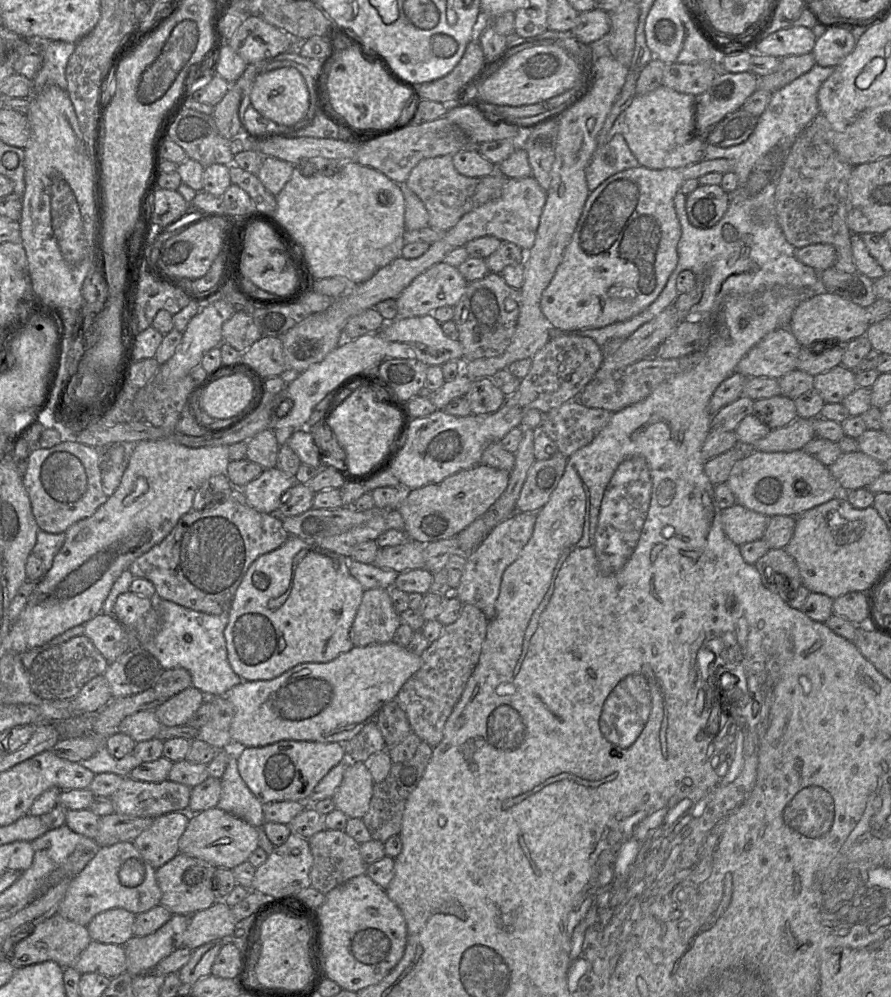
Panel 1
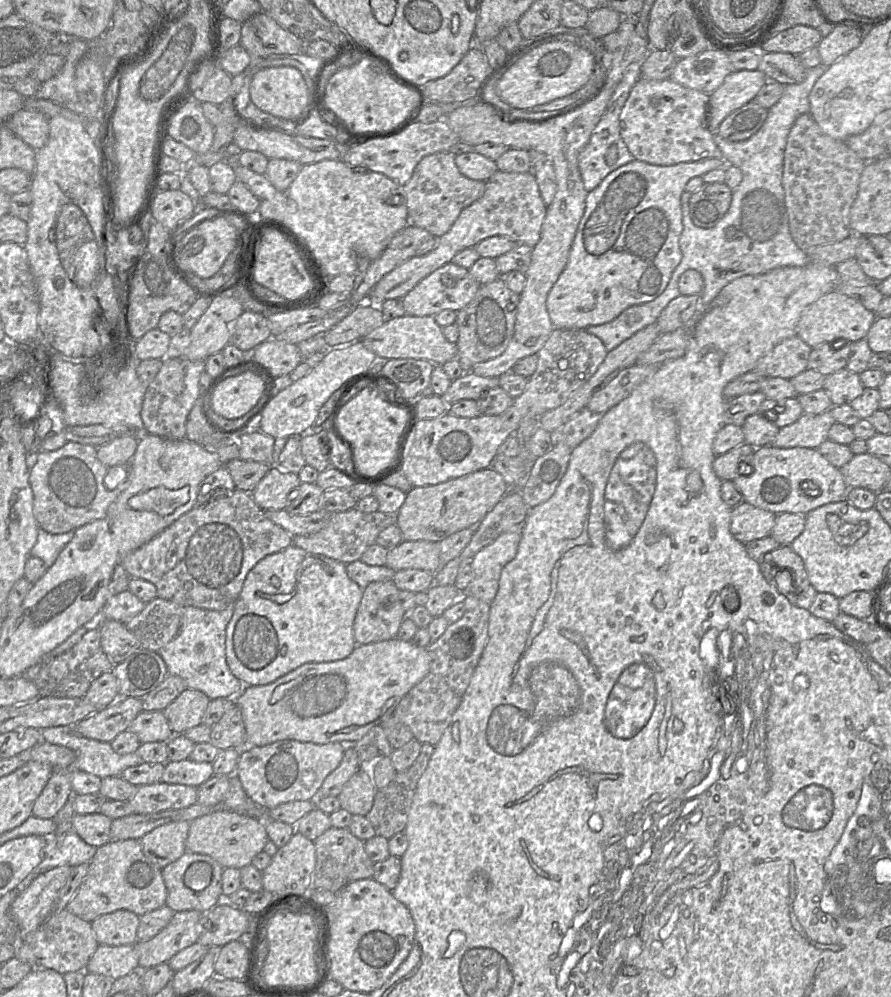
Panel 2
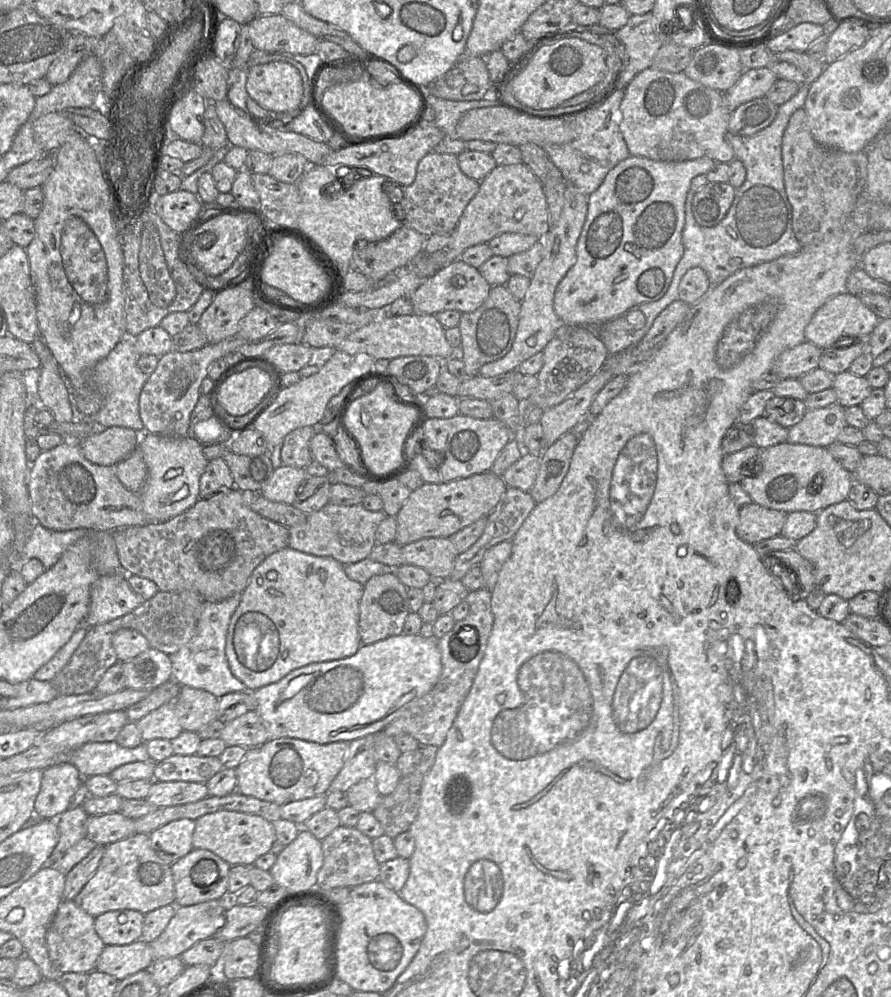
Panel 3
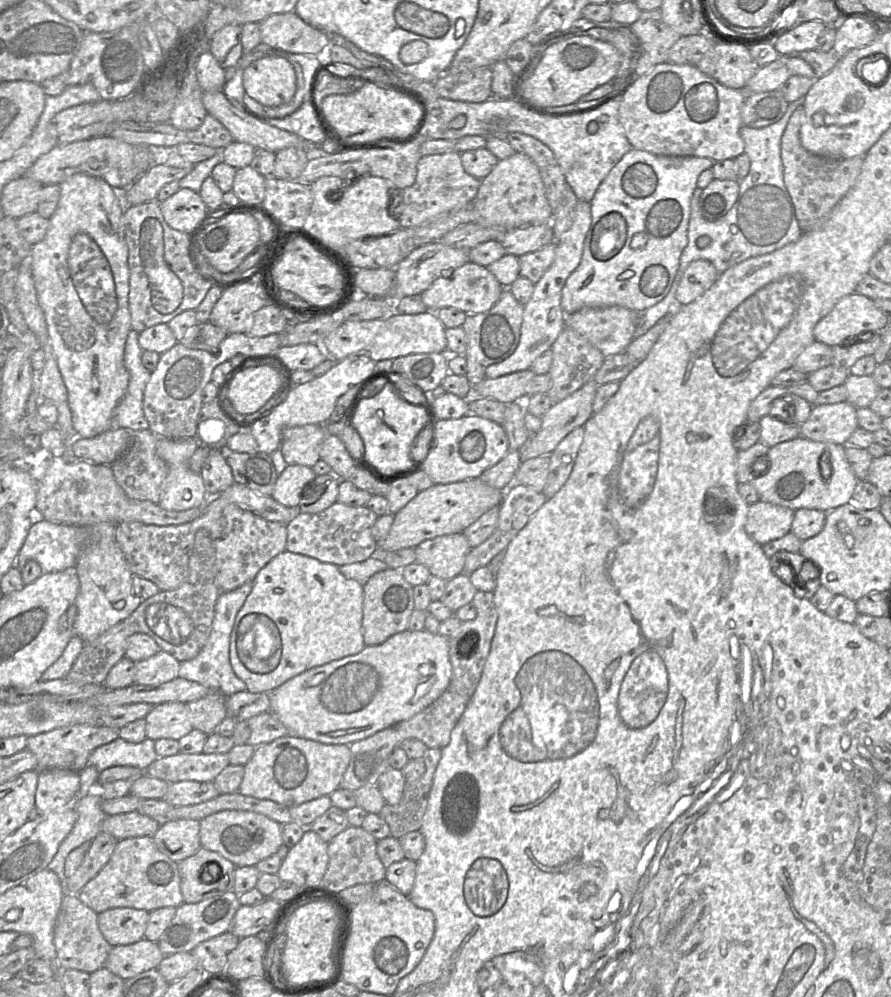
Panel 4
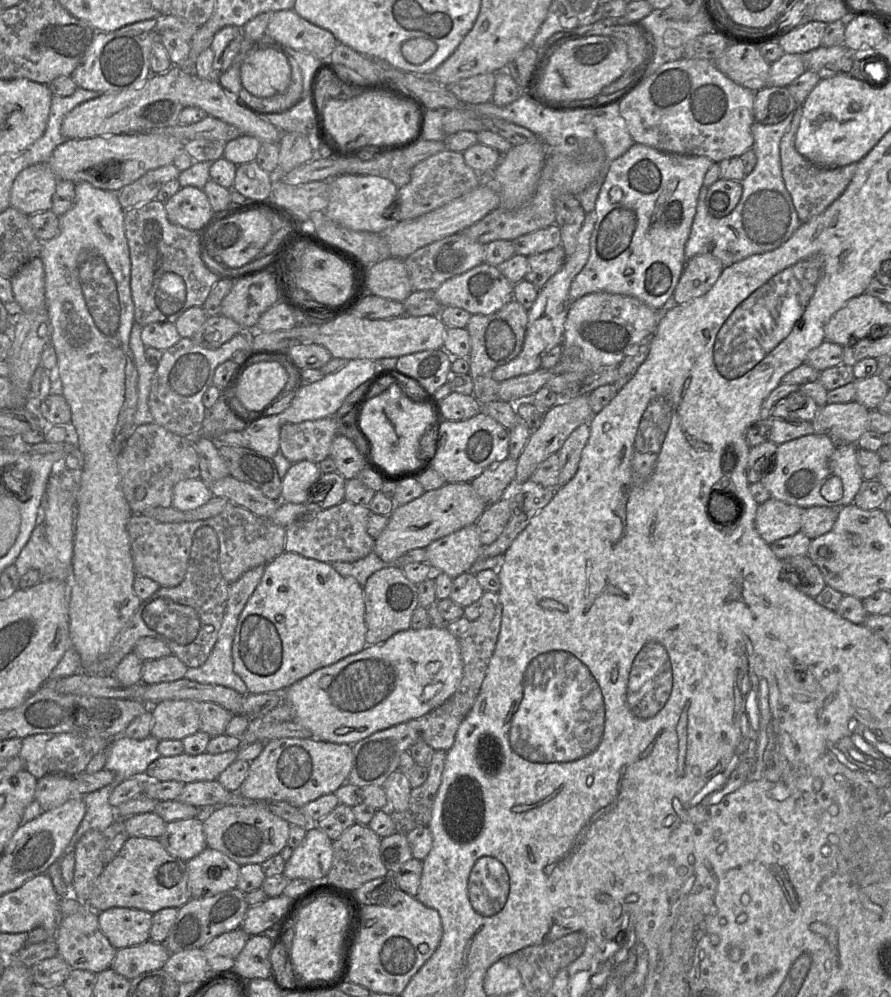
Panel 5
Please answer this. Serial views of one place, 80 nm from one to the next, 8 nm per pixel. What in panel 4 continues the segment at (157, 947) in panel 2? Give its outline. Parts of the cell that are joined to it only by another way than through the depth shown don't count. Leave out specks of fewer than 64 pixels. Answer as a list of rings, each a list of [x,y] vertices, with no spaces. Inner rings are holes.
[[[228,891],[200,902],[179,905],[169,926],[157,941],[160,951],[164,956],[190,952],[200,943],[227,932],[236,911],[241,906],[238,896],[234,891]]]

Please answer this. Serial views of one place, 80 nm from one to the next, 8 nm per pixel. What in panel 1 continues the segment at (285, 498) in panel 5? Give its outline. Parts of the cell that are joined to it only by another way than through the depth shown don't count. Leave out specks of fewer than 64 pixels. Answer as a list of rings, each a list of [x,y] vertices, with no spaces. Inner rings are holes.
[[[274,467],[264,469],[256,479],[239,489],[243,491],[247,503],[252,508],[272,514],[295,484],[295,476],[286,475]]]

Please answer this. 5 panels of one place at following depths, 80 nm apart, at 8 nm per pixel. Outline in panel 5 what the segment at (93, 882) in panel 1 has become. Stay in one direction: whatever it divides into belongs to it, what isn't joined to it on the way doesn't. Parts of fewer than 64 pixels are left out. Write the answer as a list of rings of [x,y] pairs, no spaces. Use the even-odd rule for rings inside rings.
[[[129,837],[94,881],[84,903],[96,912],[111,907],[128,907],[153,914],[166,907],[179,908],[188,902],[191,897],[187,883],[186,861],[169,854],[156,838]]]

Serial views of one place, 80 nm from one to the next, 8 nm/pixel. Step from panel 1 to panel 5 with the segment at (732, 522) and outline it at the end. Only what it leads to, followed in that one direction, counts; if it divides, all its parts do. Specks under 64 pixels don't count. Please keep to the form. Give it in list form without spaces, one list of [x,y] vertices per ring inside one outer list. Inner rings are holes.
[[[769,498],[759,504],[755,528],[769,545],[801,530],[803,509],[799,506]]]

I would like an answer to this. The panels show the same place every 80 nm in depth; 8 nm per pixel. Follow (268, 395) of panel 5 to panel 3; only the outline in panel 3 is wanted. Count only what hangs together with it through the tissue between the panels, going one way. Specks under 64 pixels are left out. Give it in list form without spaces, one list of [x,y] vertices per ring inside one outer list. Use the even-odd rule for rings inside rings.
[[[249,368],[231,375],[219,386],[214,383],[213,392],[216,392],[216,400],[228,414],[243,416],[259,406],[261,399],[269,388],[270,377],[268,374],[259,368]]]

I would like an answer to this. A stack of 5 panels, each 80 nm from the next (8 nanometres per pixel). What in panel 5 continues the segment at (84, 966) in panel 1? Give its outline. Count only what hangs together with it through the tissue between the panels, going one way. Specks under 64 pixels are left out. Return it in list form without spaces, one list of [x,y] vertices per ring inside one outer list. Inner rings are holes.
[[[149,939],[135,946],[117,949],[110,968],[131,980],[145,972],[161,969],[170,955],[163,943]]]

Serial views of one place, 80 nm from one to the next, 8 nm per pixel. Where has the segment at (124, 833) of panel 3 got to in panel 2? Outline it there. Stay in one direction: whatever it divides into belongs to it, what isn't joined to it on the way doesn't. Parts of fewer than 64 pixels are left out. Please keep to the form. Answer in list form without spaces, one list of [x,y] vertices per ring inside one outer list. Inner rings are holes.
[[[102,813],[74,814],[73,830],[88,844],[102,846],[111,840],[112,819]]]

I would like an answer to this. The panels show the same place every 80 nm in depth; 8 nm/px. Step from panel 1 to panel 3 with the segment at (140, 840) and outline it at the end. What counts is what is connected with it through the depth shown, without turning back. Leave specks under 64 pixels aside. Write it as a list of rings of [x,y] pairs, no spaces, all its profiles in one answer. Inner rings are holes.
[[[180,819],[159,827],[149,834],[152,849],[164,862],[173,864],[193,848],[195,820]]]

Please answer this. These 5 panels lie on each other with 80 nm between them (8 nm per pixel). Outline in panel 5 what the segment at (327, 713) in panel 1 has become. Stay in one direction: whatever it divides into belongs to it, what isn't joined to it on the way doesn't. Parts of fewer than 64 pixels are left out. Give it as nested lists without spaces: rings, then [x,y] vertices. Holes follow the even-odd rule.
[[[428,626],[422,629],[409,628],[407,630],[397,632],[383,643],[366,645],[360,652],[356,654],[349,655],[334,664],[317,669],[313,673],[289,686],[283,692],[283,695],[284,702],[287,702],[293,709],[293,721],[310,730],[313,735],[312,739],[318,739],[324,742],[331,742],[336,744],[353,745],[377,731],[384,730],[408,720],[418,718],[437,708],[455,693],[461,681],[462,675],[463,661],[460,653],[458,639],[453,636],[445,626]]]

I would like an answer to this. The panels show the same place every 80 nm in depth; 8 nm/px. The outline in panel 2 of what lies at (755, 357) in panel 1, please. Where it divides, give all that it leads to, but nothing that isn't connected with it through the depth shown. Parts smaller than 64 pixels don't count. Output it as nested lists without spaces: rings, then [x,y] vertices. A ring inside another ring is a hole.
[[[797,335],[778,343],[761,357],[754,372],[766,378],[784,378],[790,380],[808,367],[812,348]]]

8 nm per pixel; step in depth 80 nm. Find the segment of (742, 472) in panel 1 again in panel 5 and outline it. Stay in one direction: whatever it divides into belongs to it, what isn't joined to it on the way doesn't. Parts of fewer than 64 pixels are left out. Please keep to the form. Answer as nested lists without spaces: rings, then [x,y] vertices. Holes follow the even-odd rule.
[[[810,433],[777,445],[771,468],[764,474],[760,483],[769,491],[771,498],[796,505],[802,509],[812,506],[841,508],[853,503],[854,497],[864,481],[857,462],[857,444],[837,445],[825,434]]]

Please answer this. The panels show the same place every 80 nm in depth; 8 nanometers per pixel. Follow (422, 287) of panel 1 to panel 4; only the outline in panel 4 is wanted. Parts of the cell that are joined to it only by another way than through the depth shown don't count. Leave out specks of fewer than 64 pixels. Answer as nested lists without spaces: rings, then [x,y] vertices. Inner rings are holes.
[[[469,261],[450,275],[437,278],[421,293],[421,297],[429,311],[436,312],[441,308],[453,307],[467,314],[475,314],[489,310],[499,299],[503,288],[487,267]]]

